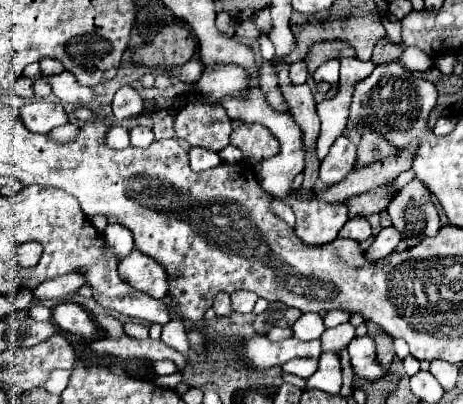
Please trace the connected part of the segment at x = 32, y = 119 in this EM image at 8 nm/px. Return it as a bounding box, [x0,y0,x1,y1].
[18,100,68,134]

